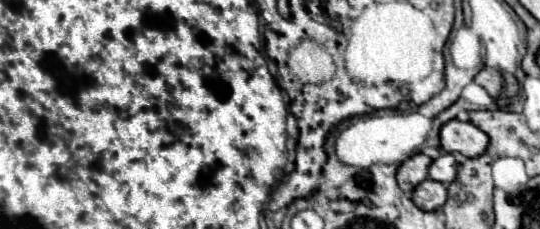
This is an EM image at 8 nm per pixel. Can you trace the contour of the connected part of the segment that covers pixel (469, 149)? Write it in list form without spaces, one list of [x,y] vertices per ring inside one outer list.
[[[457,118],[441,126],[439,138],[441,138],[441,148],[445,152],[459,152],[467,158],[475,158],[483,154],[489,144],[485,132],[481,132],[471,122],[461,122]]]

